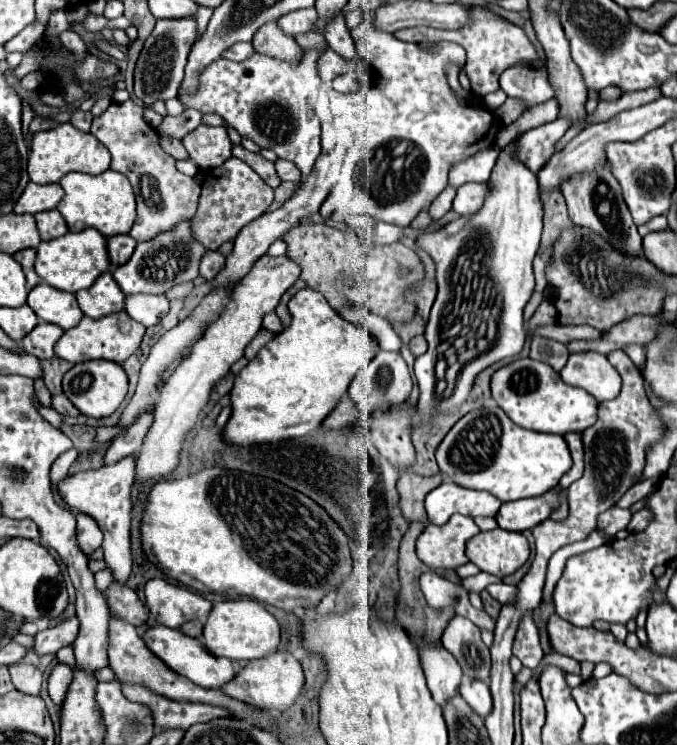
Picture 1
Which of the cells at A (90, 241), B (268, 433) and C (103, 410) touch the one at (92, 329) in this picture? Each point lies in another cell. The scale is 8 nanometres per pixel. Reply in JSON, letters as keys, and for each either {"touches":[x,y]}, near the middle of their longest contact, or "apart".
{"A":"apart","B":"apart","C":{"touches":[98,359]}}

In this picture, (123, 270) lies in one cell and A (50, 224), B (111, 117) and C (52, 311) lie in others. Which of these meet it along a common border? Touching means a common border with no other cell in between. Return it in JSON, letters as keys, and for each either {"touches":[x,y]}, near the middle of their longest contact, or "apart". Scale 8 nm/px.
{"A":"apart","B":{"touches":[165,230]},"C":"apart"}

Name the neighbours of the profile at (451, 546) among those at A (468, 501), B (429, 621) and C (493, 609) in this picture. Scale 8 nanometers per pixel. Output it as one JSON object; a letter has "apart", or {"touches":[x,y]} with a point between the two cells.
{"A":{"touches":[449,518]},"B":{"touches":[415,549]},"C":"apart"}

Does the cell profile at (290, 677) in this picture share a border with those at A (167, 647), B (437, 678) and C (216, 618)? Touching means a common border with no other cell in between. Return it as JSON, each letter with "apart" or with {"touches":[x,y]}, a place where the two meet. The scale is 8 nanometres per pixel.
{"A":{"touches":[231,680]},"B":"apart","C":{"touches":[266,655]}}

